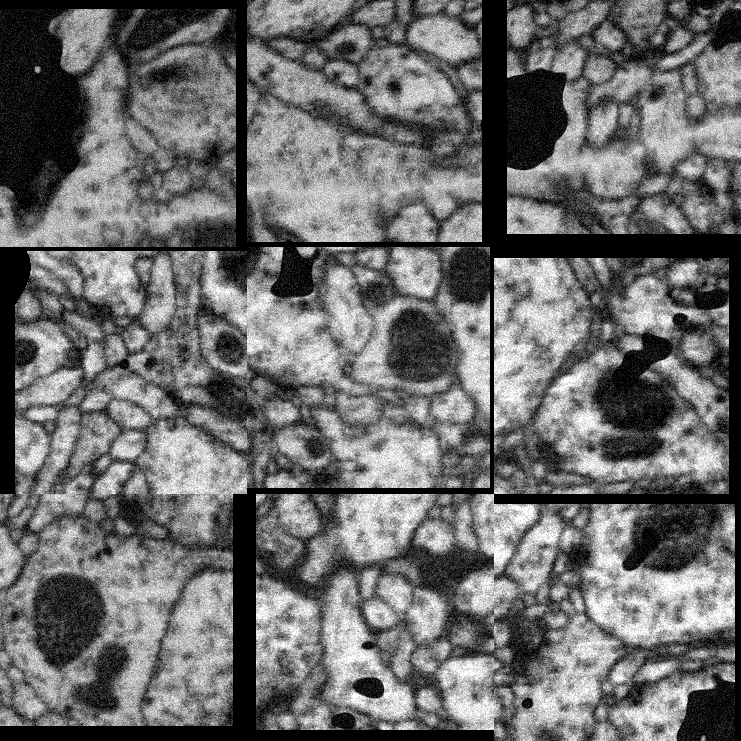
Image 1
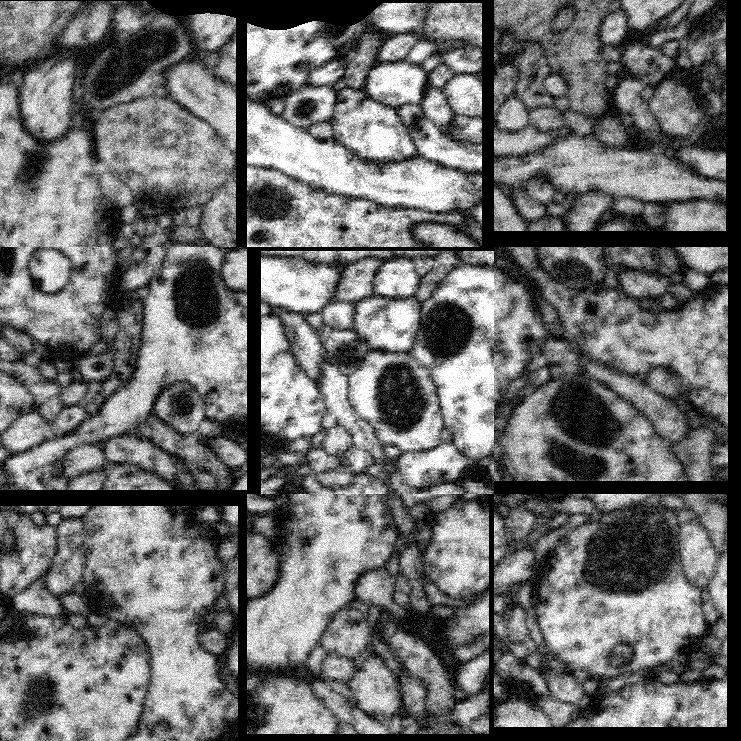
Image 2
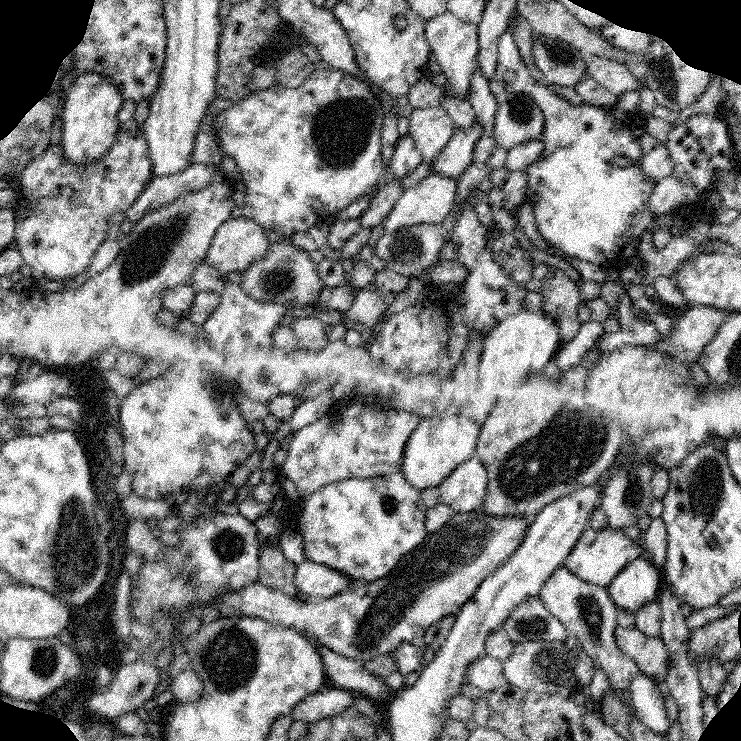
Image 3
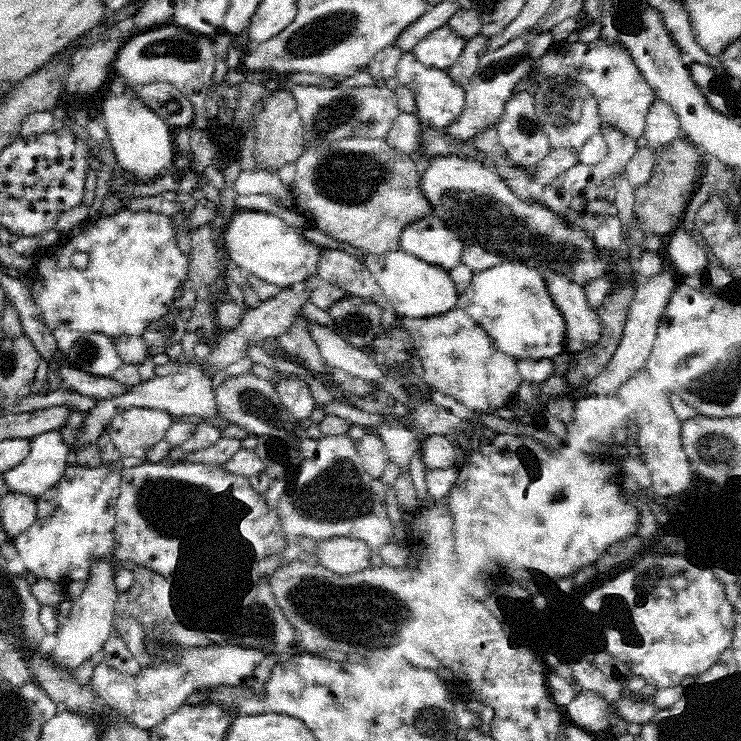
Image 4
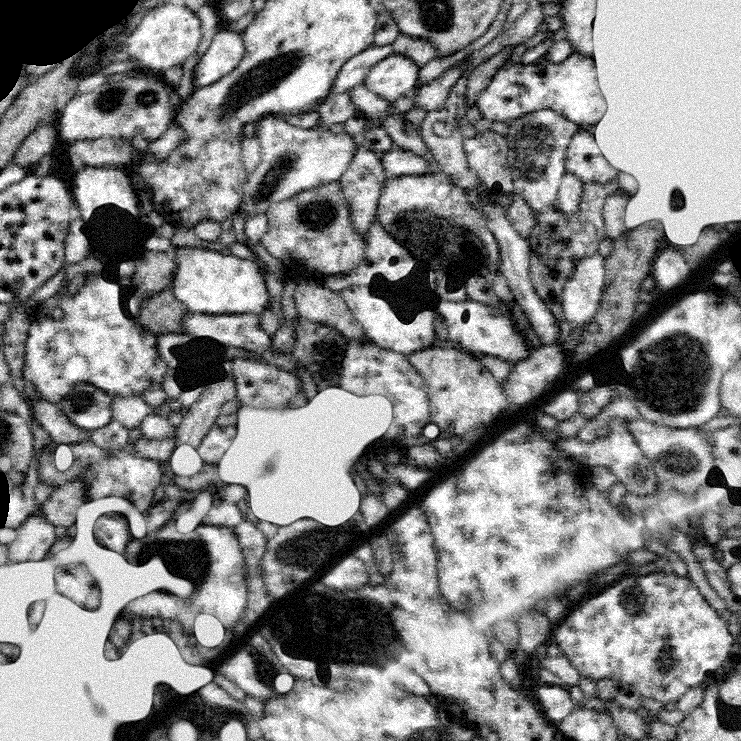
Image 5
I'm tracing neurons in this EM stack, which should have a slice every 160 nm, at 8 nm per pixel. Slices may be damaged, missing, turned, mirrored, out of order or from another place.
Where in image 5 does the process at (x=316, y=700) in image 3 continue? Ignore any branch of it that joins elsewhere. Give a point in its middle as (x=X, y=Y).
(x=671, y=271)

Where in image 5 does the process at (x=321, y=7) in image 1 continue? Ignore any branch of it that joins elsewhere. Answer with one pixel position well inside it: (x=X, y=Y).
(x=318, y=15)

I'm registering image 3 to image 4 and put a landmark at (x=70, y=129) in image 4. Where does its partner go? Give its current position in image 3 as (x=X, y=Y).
(x=725, y=211)

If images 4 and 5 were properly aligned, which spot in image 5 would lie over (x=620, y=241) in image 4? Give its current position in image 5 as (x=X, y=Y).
(x=605, y=268)

